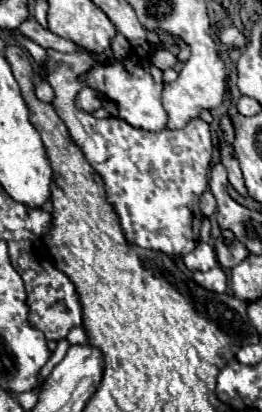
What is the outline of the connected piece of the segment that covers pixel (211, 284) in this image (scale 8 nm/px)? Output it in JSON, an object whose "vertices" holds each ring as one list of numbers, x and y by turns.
{"vertices":[[214,267,214,269,206,271,206,273,196,271,196,273,194,273,194,281,196,281,200,287,204,287,206,291,214,291,214,293,224,293,226,287,228,287,228,285,226,285,226,283,228,283,226,273,224,273,220,267]]}

